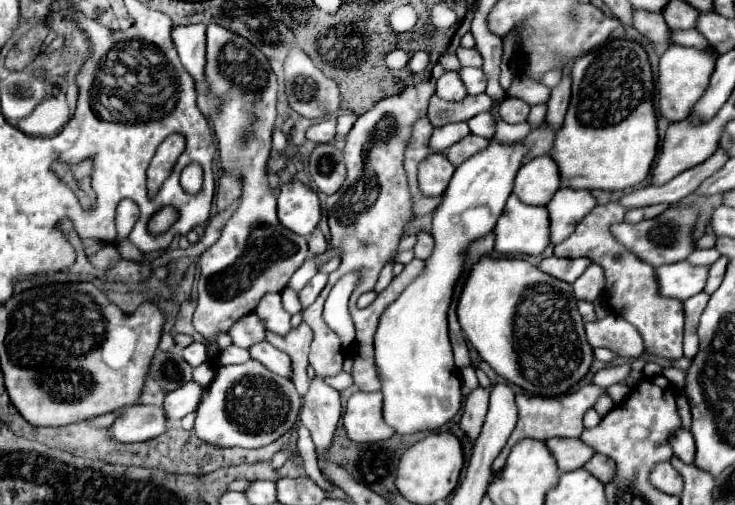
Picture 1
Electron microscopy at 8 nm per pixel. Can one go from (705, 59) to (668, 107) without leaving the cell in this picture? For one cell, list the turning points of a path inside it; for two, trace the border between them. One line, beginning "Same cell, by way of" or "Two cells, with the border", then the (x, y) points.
Same cell, by way of (684, 79)

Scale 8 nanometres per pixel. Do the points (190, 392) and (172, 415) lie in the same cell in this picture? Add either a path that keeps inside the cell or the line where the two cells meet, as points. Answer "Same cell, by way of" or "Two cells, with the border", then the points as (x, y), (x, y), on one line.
Same cell, by way of (185, 405)

